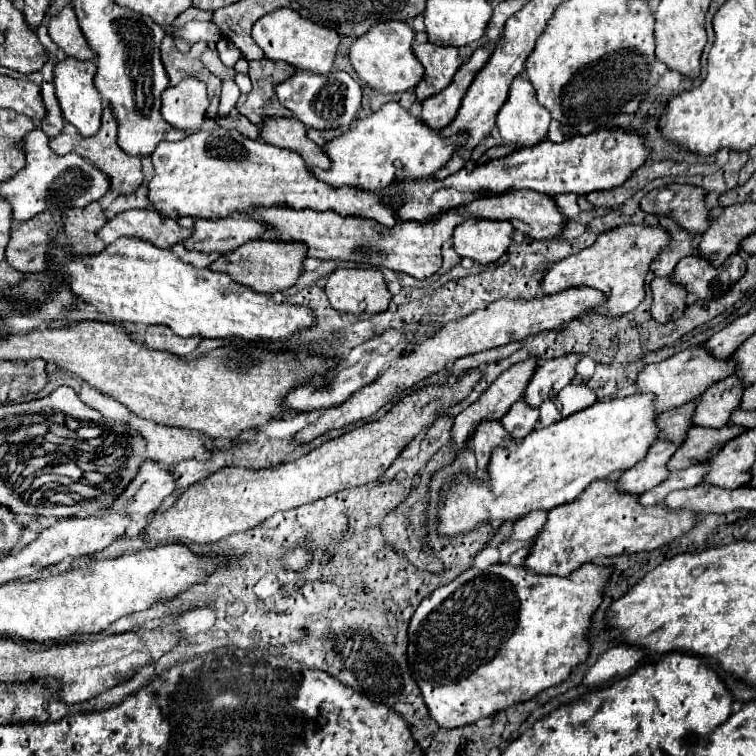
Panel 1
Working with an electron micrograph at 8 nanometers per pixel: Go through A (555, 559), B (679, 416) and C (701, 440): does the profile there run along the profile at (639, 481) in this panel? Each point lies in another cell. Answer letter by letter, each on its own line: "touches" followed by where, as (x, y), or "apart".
A: touches (626, 490)
B: touches (668, 440)
C: touches (670, 458)

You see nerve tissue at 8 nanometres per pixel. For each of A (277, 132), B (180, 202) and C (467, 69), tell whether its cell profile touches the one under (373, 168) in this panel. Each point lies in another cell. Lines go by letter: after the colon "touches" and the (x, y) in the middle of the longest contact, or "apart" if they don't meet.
A: touches (319, 166)
B: touches (340, 187)
C: touches (427, 126)

